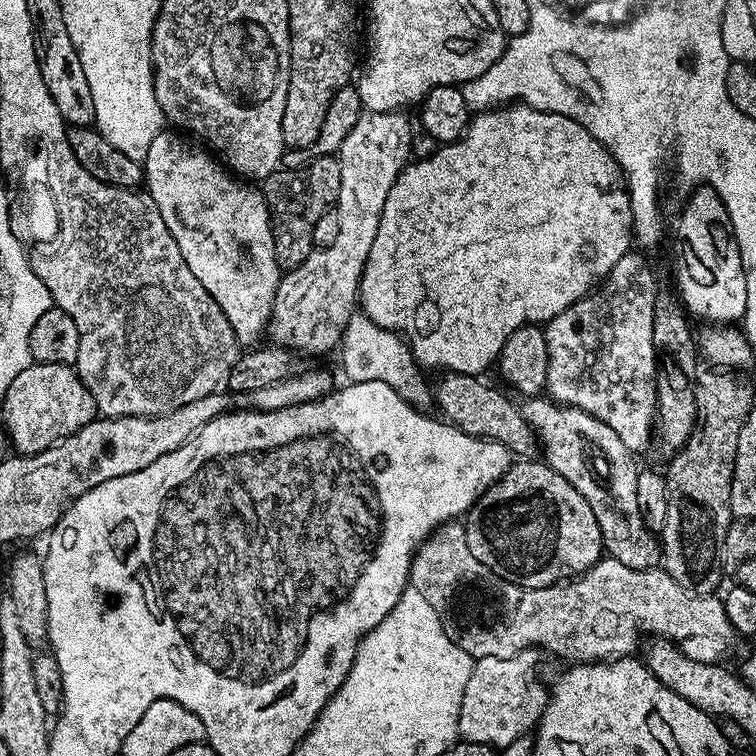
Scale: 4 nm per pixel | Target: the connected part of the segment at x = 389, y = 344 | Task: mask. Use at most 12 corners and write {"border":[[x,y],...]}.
{"border":[[353,314],[338,345],[351,383],[424,406],[430,384],[403,336]]}

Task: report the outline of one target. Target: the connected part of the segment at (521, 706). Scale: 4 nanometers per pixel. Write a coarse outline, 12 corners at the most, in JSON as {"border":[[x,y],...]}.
{"border":[[537,649],[473,663],[461,741],[499,750],[550,699]]}

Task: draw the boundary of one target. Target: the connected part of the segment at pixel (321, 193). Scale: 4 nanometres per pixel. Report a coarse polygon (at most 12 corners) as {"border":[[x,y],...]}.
{"border":[[320,156],[263,181],[281,269],[302,266],[335,205],[340,162]]}

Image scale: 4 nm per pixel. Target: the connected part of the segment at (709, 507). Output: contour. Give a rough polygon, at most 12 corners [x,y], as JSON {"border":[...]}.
{"border":[[694,380],[696,425],[667,461],[662,567],[713,595],[752,388]]}

